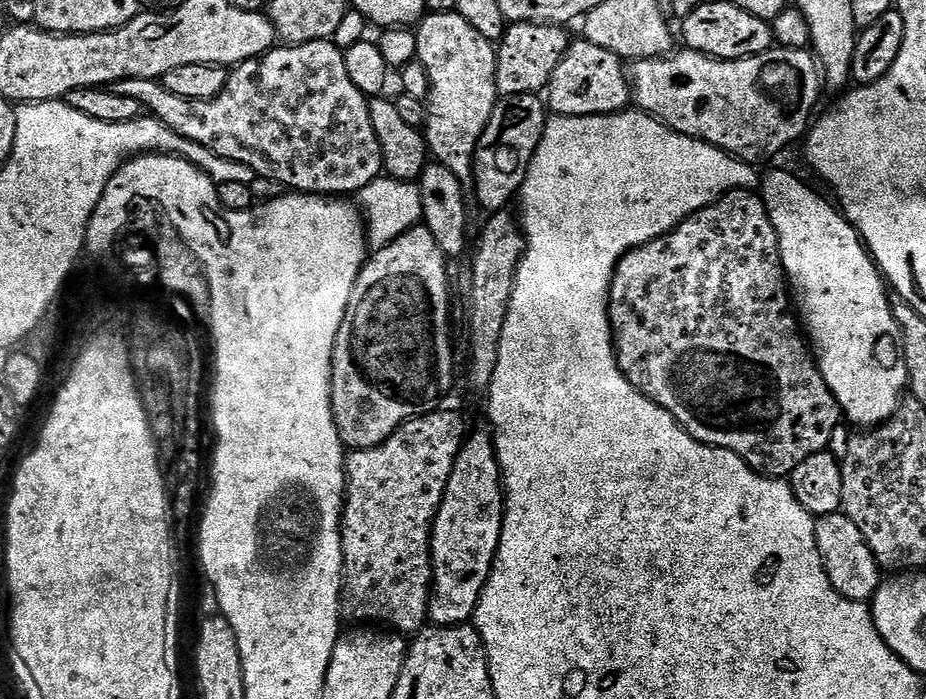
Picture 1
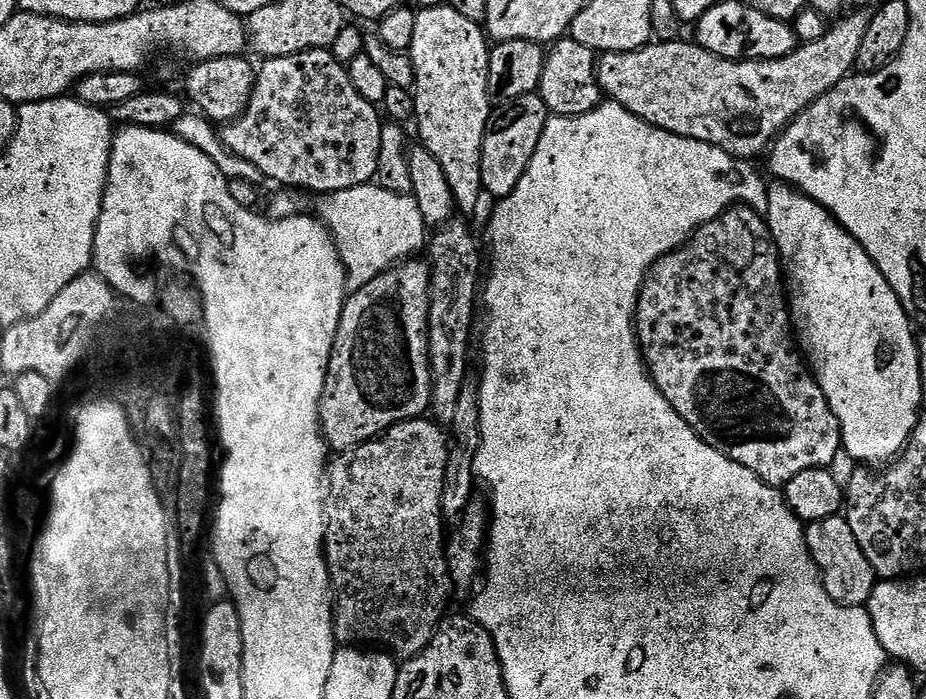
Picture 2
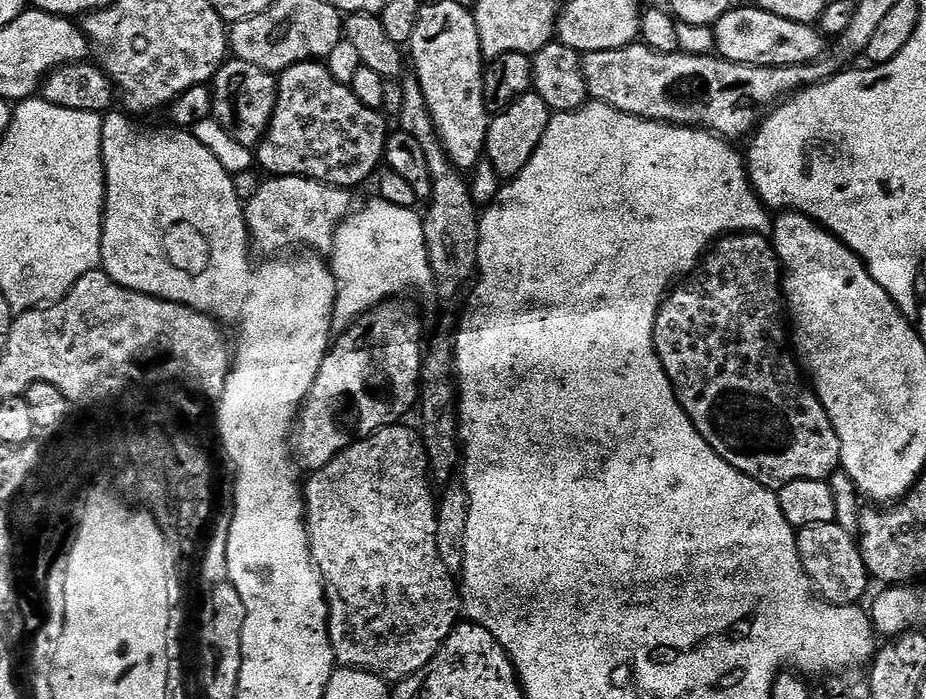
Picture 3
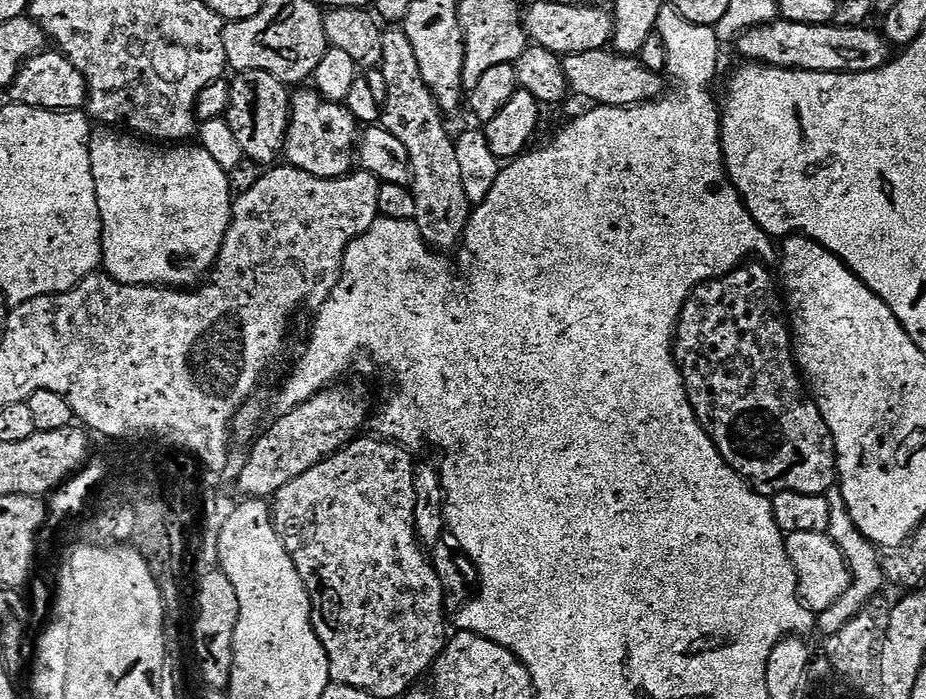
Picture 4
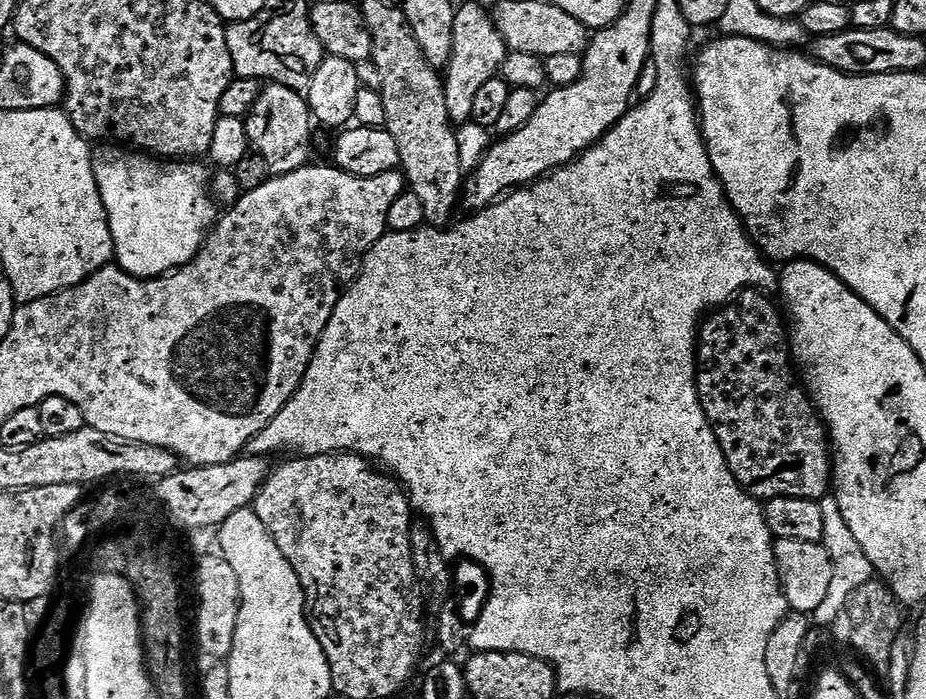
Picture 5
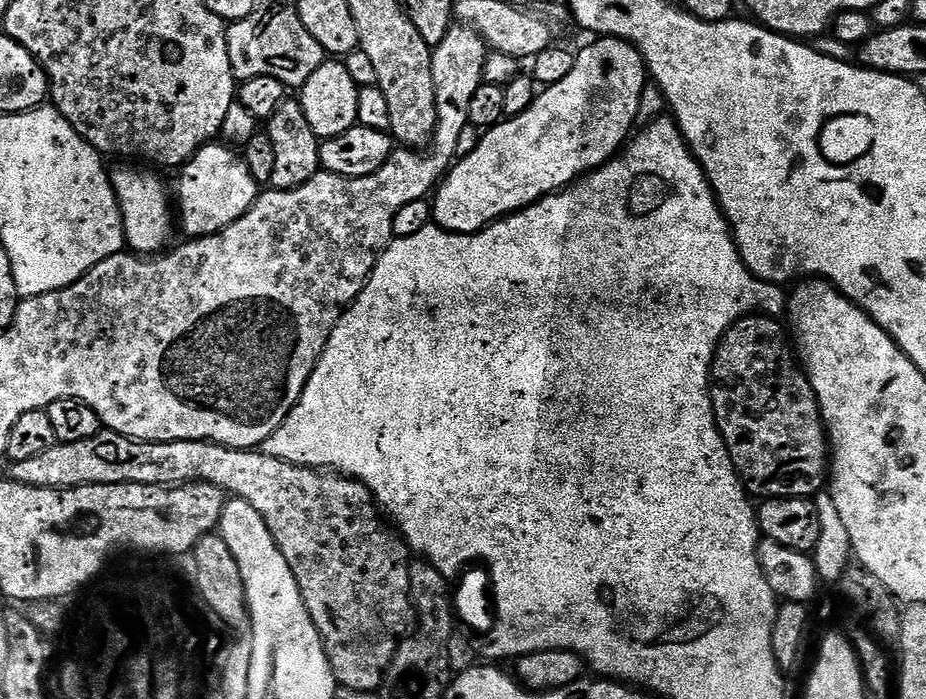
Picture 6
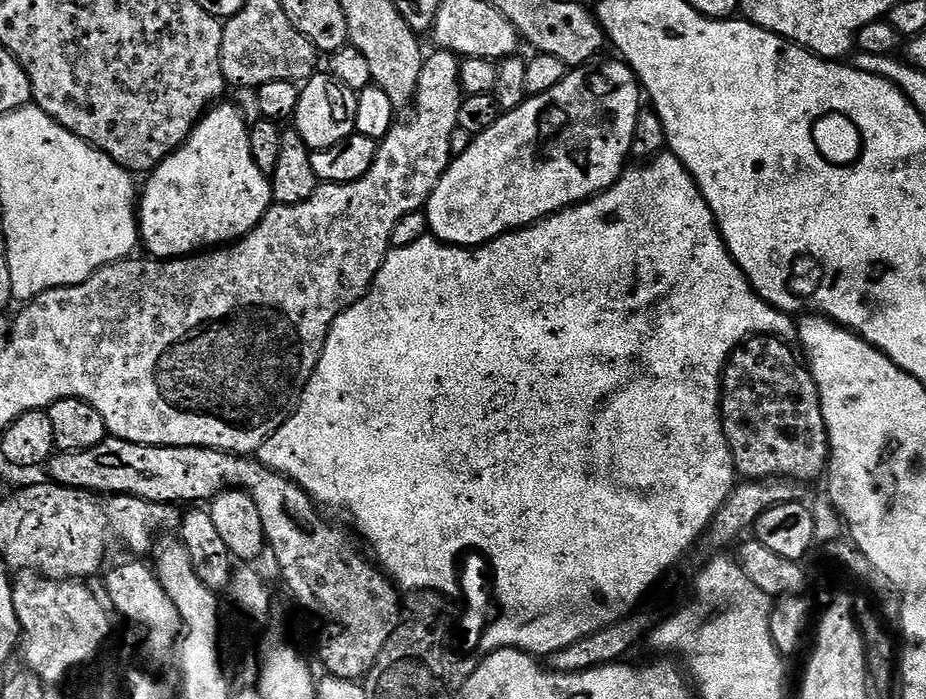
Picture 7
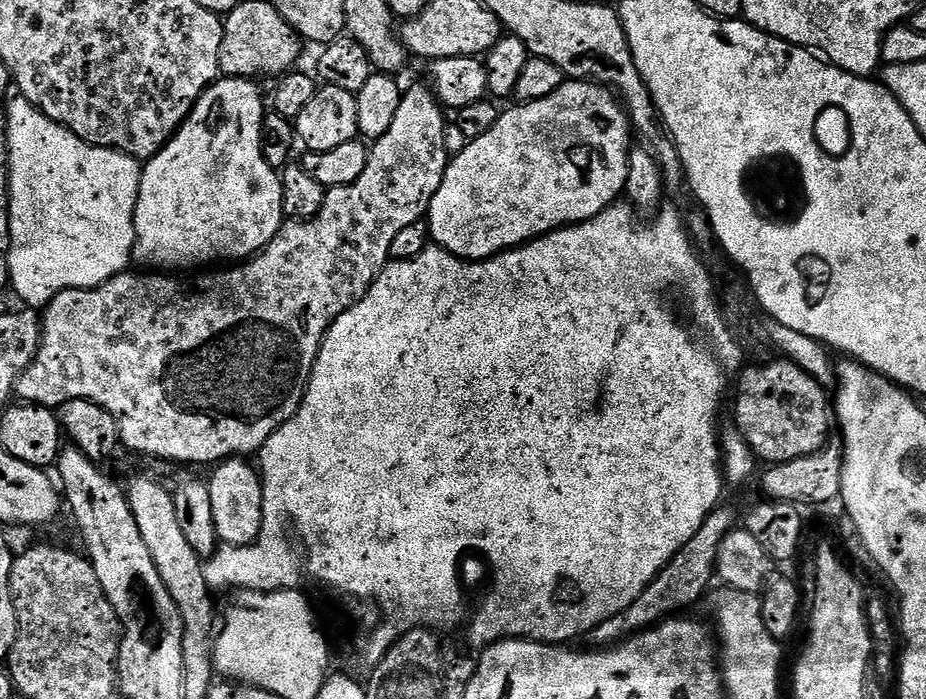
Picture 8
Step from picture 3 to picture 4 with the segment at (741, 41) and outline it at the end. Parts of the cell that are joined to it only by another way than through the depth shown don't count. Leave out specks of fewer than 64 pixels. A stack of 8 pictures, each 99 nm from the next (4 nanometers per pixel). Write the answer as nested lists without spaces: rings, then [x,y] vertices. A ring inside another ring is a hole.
[[[777,19],[770,24],[756,25],[747,29],[735,41],[745,61],[762,64],[769,68],[795,68],[797,72],[873,72],[890,59],[890,45],[879,31],[872,26],[862,28],[843,28],[835,22],[826,26],[802,26],[802,22],[786,22]]]

